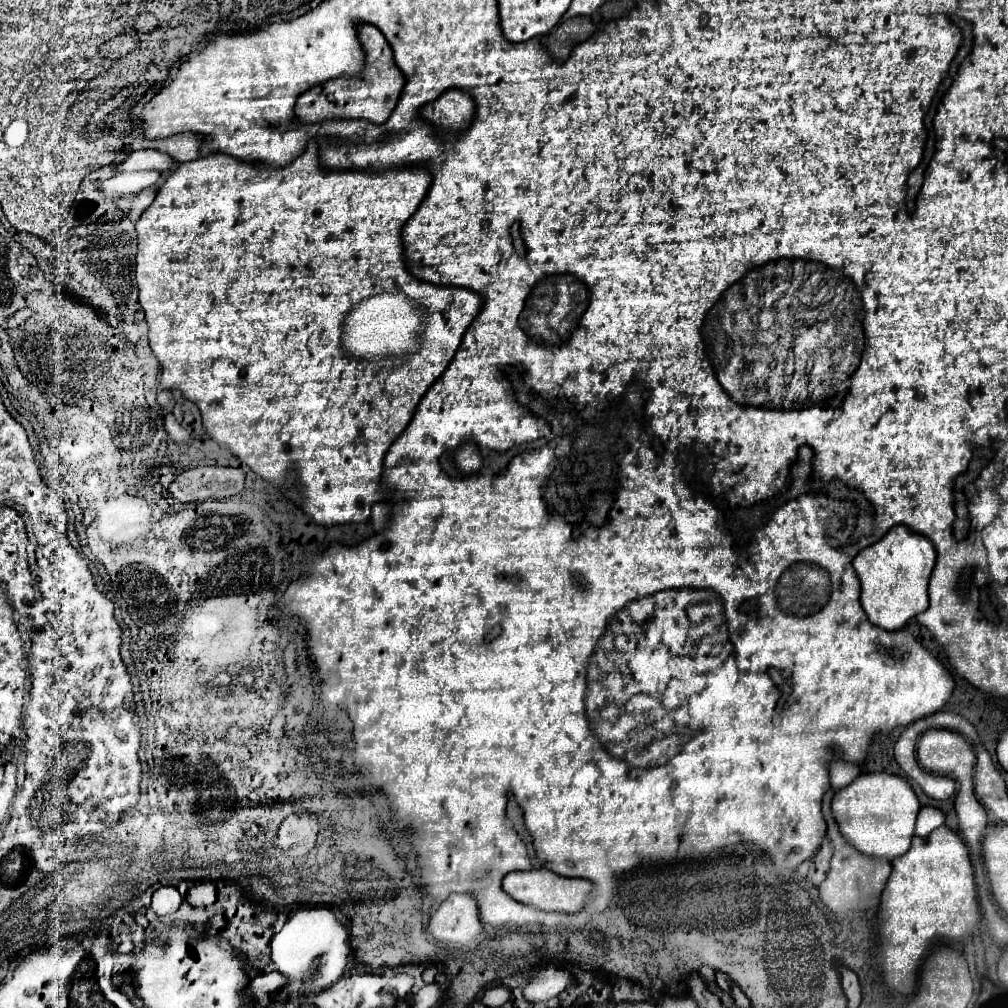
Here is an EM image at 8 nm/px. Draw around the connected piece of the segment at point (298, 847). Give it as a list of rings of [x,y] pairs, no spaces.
[[[298,810],[282,820],[276,844],[286,856],[302,858],[314,848],[318,830],[320,830],[318,814]]]

